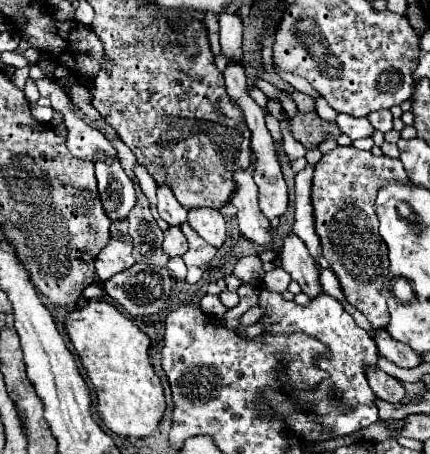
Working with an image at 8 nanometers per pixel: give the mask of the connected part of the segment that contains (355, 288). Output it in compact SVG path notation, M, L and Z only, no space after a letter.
M338 146L330 154L322 156L312 178L314 228L320 236L322 256L338 276L338 282L342 282L346 302L360 310L370 320L372 328L388 326L386 298L380 290L390 272L390 262L386 242L378 234L374 200L380 186L390 182L410 184L402 162L388 156L374 156L372 152L364 152L354 146Z

